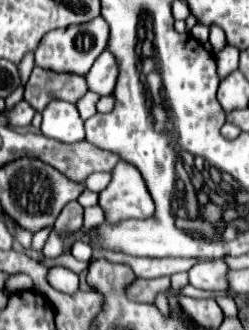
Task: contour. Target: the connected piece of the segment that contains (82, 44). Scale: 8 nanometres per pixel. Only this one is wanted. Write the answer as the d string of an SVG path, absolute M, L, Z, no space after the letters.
M96 16L94 20L78 26L68 26L60 28L54 32L48 32L44 40L38 46L38 52L35 52L35 65L50 70L64 70L64 72L74 72L74 74L86 74L94 60L102 54L102 50L108 46L108 24L104 22L102 16Z

